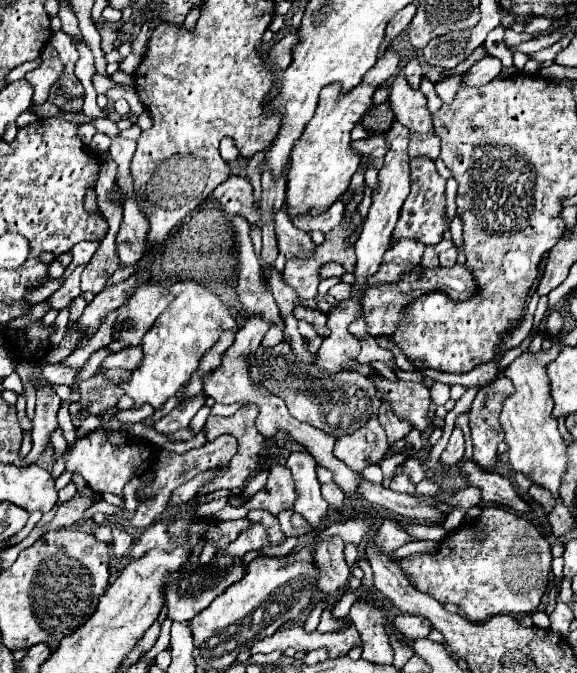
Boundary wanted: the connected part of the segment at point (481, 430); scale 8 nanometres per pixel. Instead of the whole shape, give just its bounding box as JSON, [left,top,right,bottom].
[471,376,513,470]

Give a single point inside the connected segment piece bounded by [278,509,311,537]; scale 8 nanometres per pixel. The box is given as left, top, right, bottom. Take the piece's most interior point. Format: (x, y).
(284, 517)

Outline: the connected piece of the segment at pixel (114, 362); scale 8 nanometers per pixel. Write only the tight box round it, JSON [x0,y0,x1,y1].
[101,346,143,370]

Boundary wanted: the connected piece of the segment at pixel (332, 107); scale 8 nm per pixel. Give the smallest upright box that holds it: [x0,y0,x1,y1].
[285,52,399,218]

